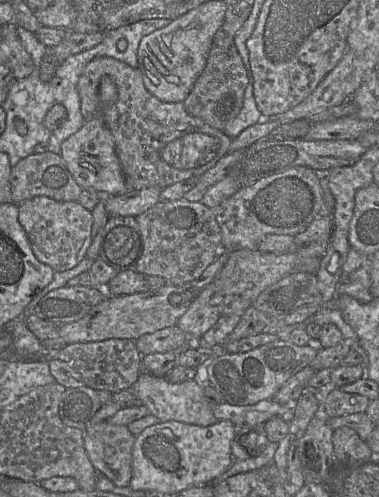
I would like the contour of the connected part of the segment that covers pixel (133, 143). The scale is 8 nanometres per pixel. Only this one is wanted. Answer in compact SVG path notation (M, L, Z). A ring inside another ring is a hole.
M102 56L88 63L79 79L78 91L84 118L91 119L100 114L112 133L128 190L150 187L162 190L176 182L199 176L213 167L230 151L232 138L224 131L213 128L202 119L188 113L182 102L159 100L146 89L139 68L133 68L115 58ZM105 77L110 77L118 90L117 100L110 105L102 105L100 101L100 84Z

